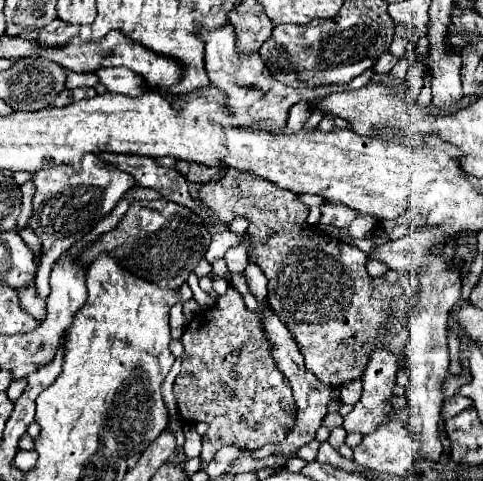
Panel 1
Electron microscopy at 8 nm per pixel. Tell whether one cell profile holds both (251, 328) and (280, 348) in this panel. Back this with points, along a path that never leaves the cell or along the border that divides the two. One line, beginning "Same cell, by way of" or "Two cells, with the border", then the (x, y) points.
Two cells, with the border (243, 296), (245, 306), (261, 319), (264, 335), (270, 344), (270, 355), (273, 357), (274, 363), (290, 382), (297, 407), (297, 419), (293, 427)

